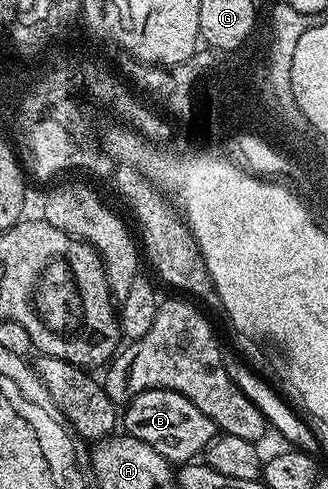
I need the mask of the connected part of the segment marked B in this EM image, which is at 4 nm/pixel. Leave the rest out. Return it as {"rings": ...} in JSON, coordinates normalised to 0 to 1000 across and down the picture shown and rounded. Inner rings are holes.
{"rings":[[[494,793],[448,798],[378,828],[375,875],[390,890],[424,896],[424,904],[448,904],[460,920],[497,928],[503,941],[540,953],[598,943],[668,883],[662,865],[619,847],[595,822]]]}

